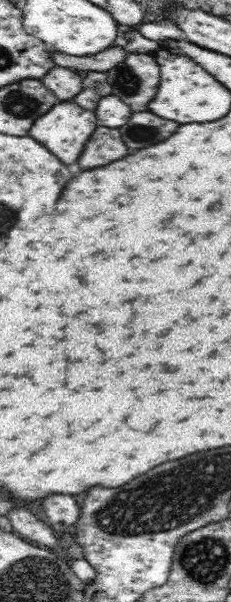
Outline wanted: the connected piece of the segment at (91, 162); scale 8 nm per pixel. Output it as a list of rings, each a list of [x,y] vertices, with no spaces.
[[[98,126],[94,136],[86,144],[86,148],[78,160],[78,166],[80,168],[96,168],[96,166],[104,166],[114,160],[120,160],[124,156],[128,156],[128,148],[122,142],[120,132],[114,128]]]

